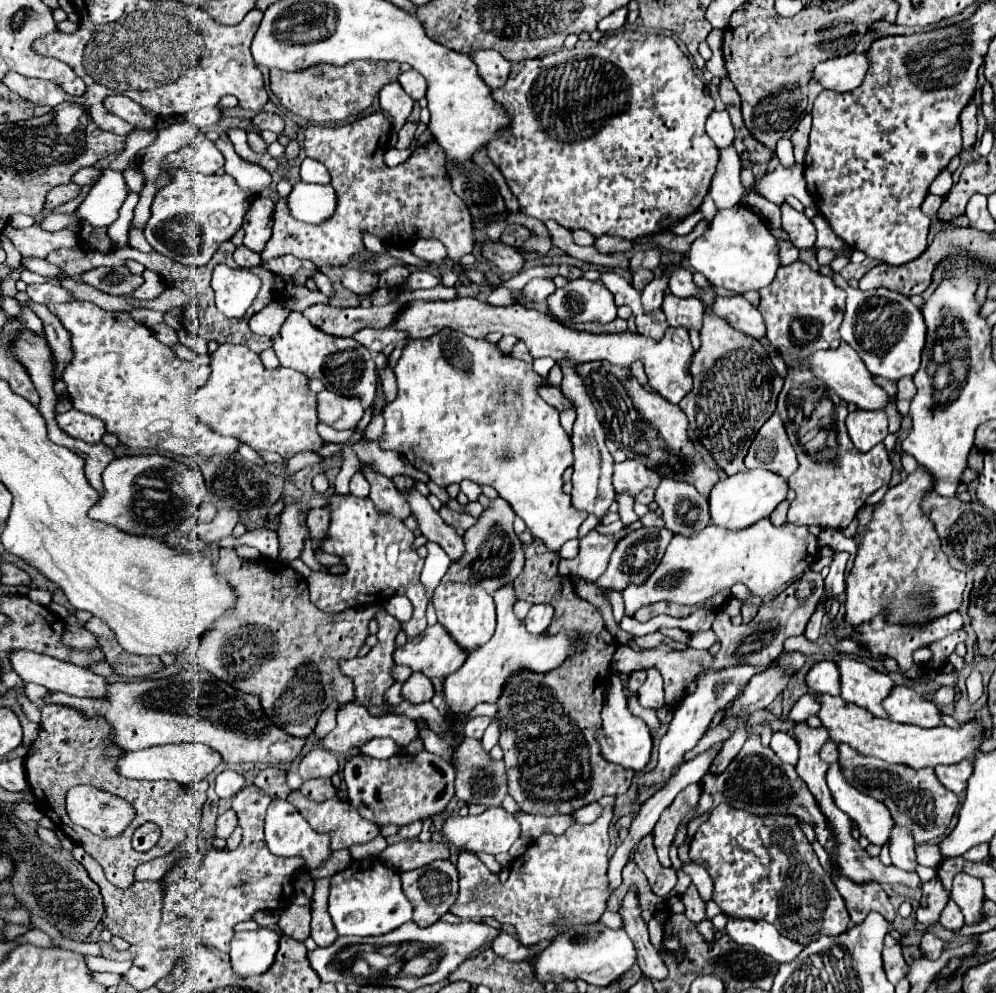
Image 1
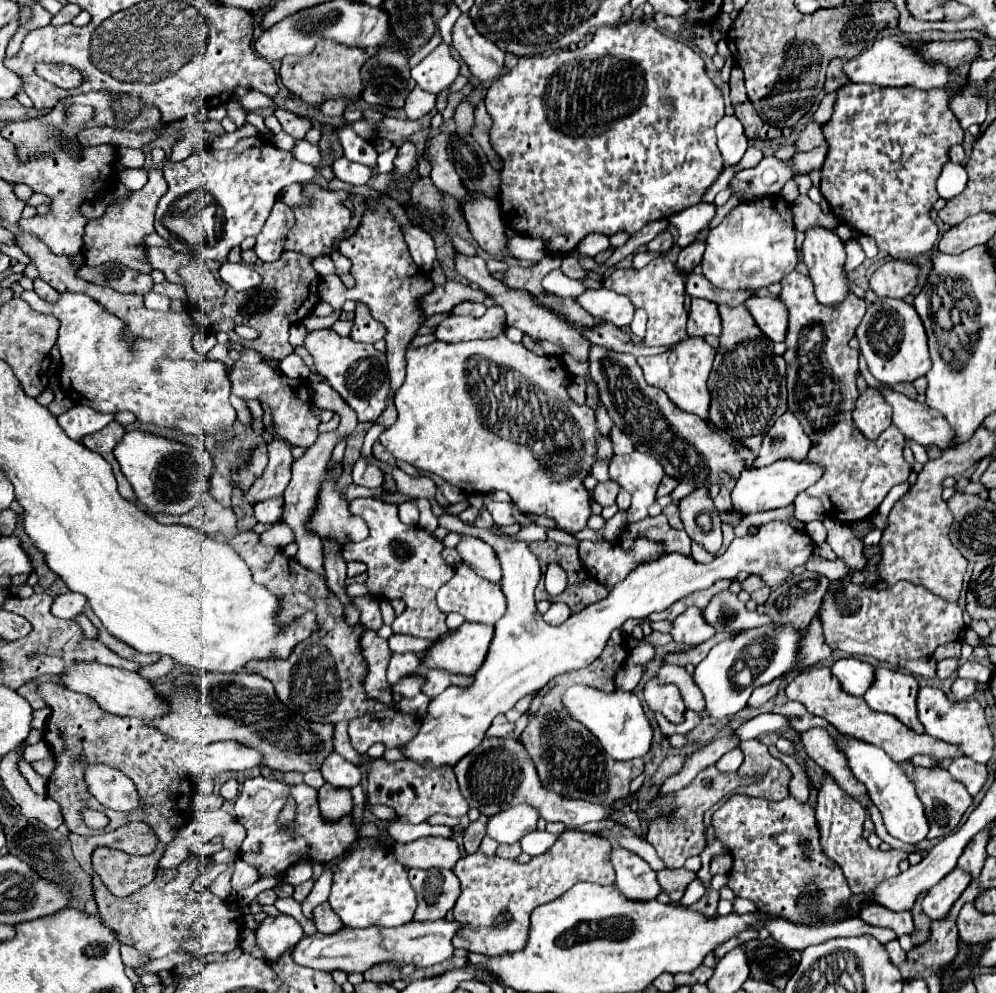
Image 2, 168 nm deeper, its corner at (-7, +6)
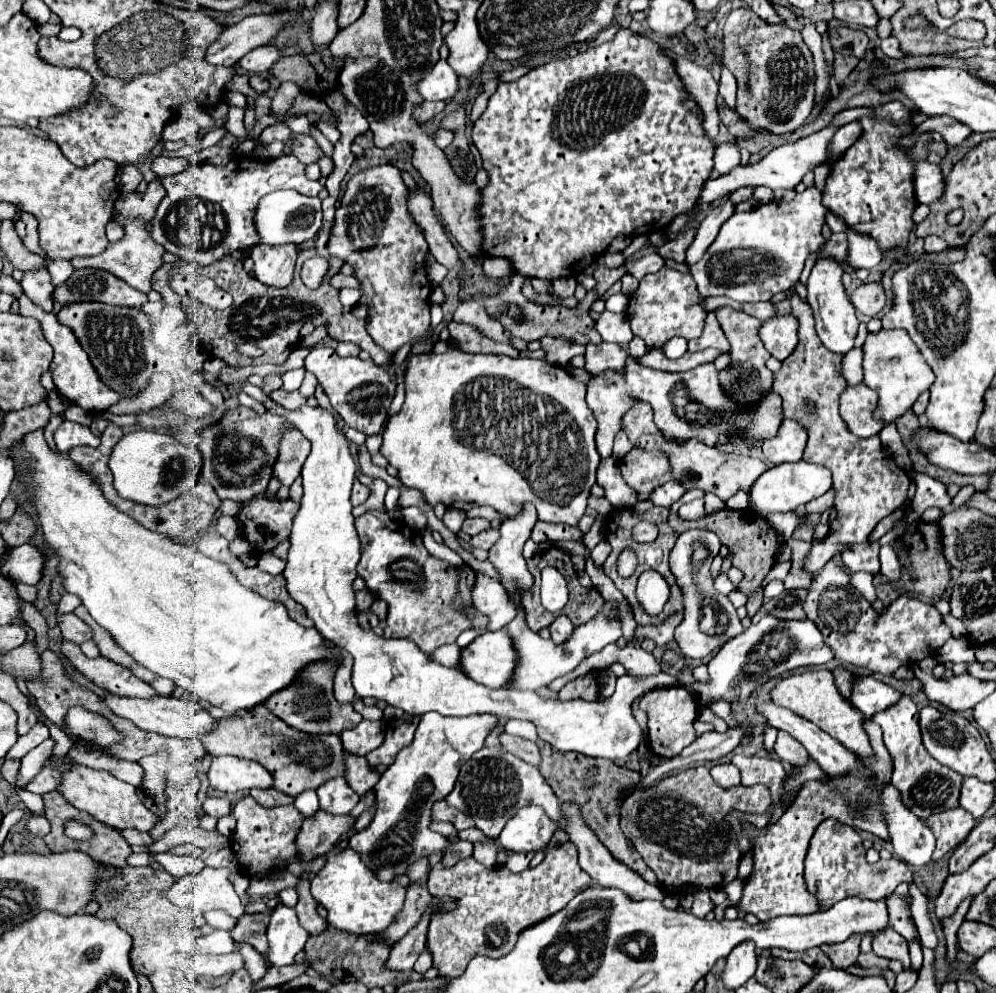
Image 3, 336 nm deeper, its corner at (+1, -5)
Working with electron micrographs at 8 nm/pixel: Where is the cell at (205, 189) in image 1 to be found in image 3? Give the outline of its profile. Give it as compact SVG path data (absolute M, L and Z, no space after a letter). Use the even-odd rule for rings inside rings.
M237 156L227 166L211 166L211 164L197 164L189 166L181 174L167 176L161 180L167 194L157 206L157 214L151 220L153 230L151 236L157 240L167 252L181 256L187 262L197 264L211 264L221 260L233 252L249 250L257 244L259 236L253 224L257 202L273 192L291 188L305 196L317 196L321 192L321 184L313 182L305 174L305 166L295 156L281 156L275 160L257 160L249 156ZM203 202L207 208L211 202L211 240L203 246L201 240L201 222L197 220L197 204Z

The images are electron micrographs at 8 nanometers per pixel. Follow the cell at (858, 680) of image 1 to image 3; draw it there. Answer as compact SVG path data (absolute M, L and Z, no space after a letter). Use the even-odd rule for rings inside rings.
M903 696L895 706L887 708L885 712L879 712L873 716L873 720L883 728L883 740L889 748L895 770L893 770L893 786L901 792L901 802L919 818L927 820L929 816L937 812L945 812L949 808L959 806L959 794L963 776L955 770L939 764L923 746L921 730L919 730L919 708L909 696Z

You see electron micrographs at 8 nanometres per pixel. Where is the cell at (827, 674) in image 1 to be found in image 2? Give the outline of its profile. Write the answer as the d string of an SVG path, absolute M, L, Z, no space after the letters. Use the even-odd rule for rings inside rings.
M855 657L839 659L829 669L849 695L861 697L865 689L869 689L873 683L873 665Z

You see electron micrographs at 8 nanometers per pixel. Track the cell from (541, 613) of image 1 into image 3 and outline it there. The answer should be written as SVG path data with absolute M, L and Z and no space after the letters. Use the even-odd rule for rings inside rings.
M557 616L555 622L549 626L549 630L551 630L551 640L555 644L563 644L573 634L573 624L567 616Z

